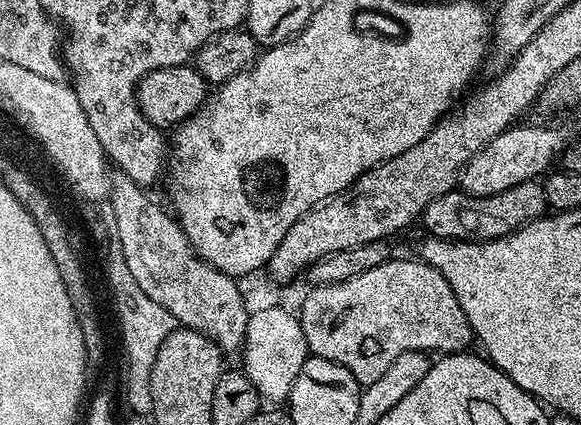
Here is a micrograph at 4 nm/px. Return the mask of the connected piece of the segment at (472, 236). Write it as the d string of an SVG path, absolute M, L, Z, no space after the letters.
M530 179L490 197L471 197L464 191L445 193L424 211L425 233L447 241L494 241L546 216L545 186Z

